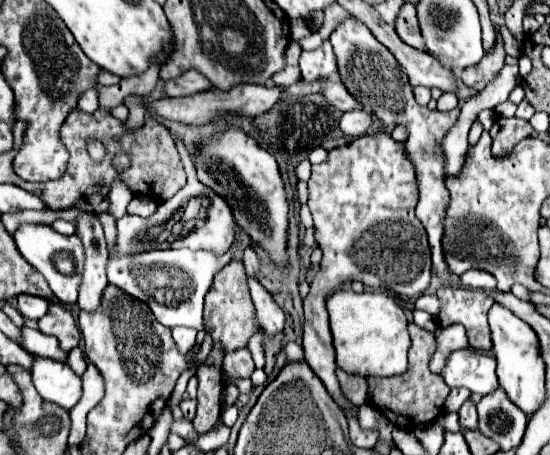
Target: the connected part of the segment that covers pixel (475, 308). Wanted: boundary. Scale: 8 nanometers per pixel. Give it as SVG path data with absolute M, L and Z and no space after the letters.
M439 287L437 297L443 301L441 315L437 317L439 325L461 323L467 329L469 347L477 351L489 351L489 325L487 313L493 305L491 297L485 297L483 291L459 289L459 287Z

